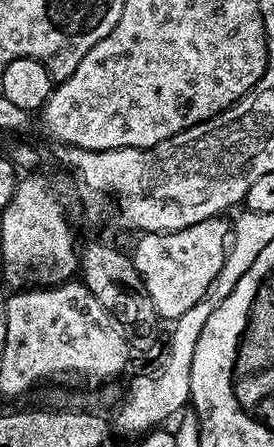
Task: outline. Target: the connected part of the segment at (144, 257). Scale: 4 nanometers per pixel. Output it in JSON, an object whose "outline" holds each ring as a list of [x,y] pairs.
{"outline":[[[212,216],[183,230],[146,232],[136,238],[137,245],[131,251],[131,259],[143,282],[145,293],[151,298],[162,321],[175,322],[187,314],[195,302],[205,297],[219,270],[223,270],[231,239],[231,224],[221,216]]]}

